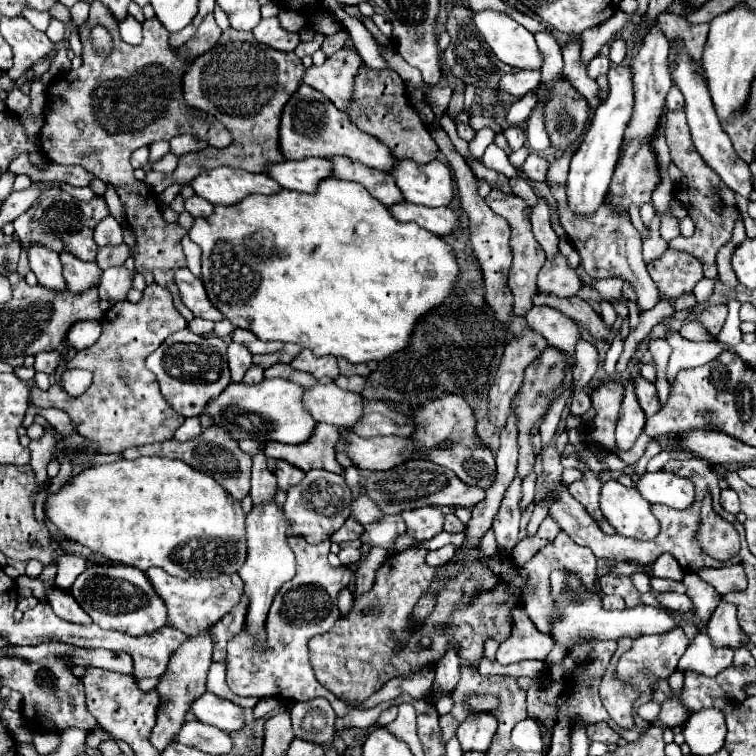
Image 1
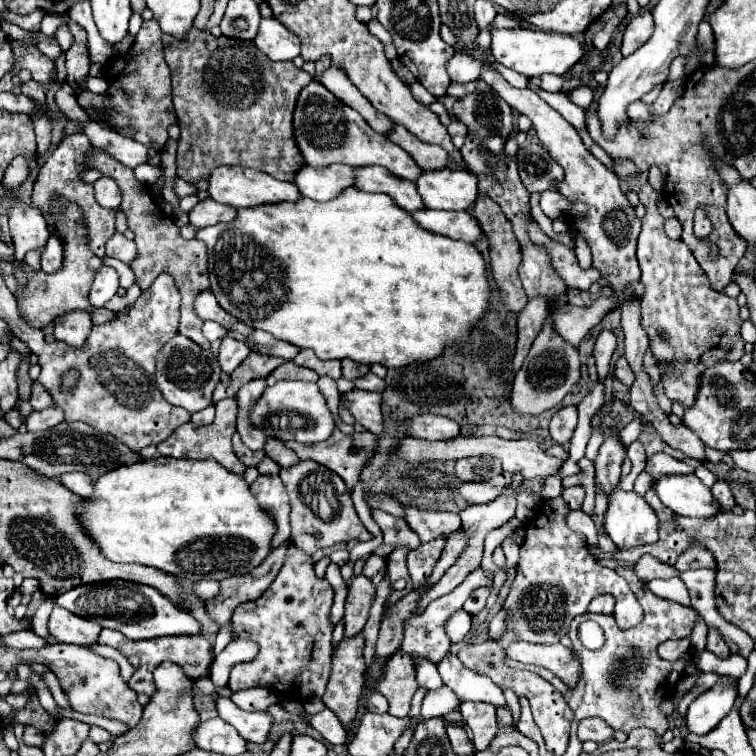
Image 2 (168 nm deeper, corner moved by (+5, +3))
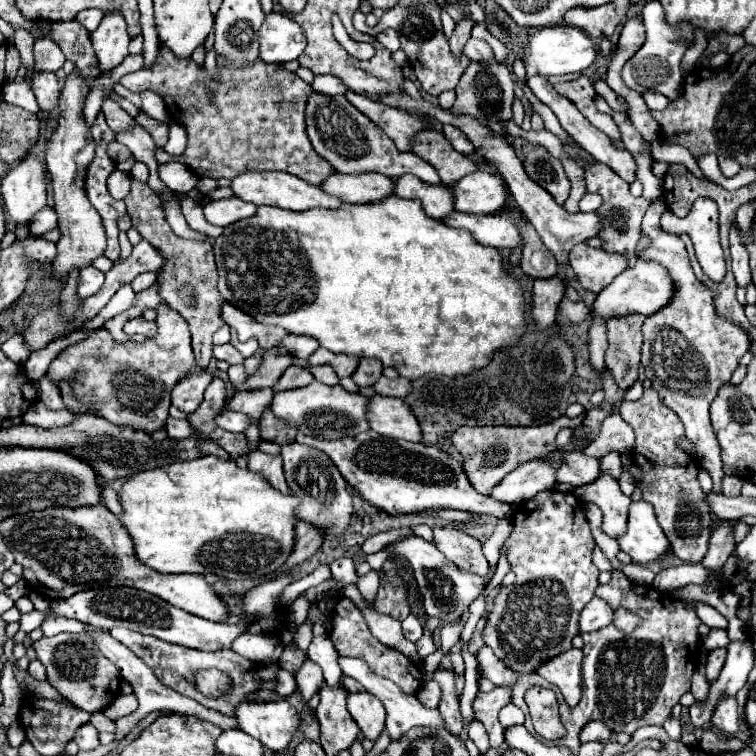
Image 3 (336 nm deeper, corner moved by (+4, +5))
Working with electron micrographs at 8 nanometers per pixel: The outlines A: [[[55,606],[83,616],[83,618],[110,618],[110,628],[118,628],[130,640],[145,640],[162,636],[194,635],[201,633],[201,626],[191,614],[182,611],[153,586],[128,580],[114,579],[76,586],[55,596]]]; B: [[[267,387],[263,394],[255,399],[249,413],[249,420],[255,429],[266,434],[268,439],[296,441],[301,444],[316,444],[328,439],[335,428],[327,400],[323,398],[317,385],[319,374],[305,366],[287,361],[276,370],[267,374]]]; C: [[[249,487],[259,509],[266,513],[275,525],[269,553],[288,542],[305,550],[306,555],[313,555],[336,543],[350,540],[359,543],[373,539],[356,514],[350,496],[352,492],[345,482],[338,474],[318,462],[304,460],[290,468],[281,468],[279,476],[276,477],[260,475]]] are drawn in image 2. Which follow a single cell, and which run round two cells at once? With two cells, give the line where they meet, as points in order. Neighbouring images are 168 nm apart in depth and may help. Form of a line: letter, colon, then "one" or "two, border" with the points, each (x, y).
A: one
B: two, border (316, 383), (298, 379), (279, 379), (272, 385), (267, 386)
C: two, border (279, 476), (279, 480), (288, 498), (290, 509), (288, 514), (290, 541)

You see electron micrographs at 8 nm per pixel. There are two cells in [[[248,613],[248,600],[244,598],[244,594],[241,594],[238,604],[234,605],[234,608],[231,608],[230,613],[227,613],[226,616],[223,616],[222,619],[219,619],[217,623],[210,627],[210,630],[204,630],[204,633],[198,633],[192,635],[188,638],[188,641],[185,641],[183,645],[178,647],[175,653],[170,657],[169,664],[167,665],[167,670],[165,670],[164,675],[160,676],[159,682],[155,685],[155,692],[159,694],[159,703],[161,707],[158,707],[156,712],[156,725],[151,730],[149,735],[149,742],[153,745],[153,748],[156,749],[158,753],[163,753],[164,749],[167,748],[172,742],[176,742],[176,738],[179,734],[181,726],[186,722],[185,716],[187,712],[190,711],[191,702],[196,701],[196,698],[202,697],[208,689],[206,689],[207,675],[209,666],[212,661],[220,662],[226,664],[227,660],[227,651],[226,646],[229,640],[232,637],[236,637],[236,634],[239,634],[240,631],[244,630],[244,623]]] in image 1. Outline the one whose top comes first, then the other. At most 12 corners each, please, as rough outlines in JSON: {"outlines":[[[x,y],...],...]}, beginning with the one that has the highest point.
{"outlines":[[[241,594],[230,613],[210,627],[212,661],[226,664],[226,646],[244,630],[248,600]],[[190,636],[154,690],[158,753],[176,742],[191,702],[208,692],[214,638]]]}

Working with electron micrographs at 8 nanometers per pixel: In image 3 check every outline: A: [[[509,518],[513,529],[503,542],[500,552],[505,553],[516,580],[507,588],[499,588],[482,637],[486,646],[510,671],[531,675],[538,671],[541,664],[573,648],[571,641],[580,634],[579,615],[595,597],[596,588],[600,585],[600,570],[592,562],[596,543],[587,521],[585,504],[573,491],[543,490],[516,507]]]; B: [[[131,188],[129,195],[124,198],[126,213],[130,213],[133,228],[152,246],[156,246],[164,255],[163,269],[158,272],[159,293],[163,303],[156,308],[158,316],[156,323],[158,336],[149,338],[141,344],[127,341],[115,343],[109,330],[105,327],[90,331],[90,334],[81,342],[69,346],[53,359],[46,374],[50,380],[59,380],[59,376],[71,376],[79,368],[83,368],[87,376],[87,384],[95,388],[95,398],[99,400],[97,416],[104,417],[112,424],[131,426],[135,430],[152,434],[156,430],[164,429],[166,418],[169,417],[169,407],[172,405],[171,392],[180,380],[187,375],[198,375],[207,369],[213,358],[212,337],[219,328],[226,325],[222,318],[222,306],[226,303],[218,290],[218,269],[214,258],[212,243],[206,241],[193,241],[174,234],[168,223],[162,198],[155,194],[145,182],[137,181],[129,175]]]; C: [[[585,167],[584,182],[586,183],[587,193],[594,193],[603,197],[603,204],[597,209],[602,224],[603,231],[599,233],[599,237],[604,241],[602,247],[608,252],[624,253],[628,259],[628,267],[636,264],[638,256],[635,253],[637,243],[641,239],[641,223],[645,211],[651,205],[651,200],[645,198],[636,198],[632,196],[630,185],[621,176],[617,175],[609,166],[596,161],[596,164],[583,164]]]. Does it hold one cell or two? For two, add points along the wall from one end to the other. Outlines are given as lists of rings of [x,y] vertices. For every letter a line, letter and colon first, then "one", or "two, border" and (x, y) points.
A: one
B: two, border (163, 303), (170, 306), (183, 318), (190, 333), (193, 356), (196, 362), (204, 368)
C: one

